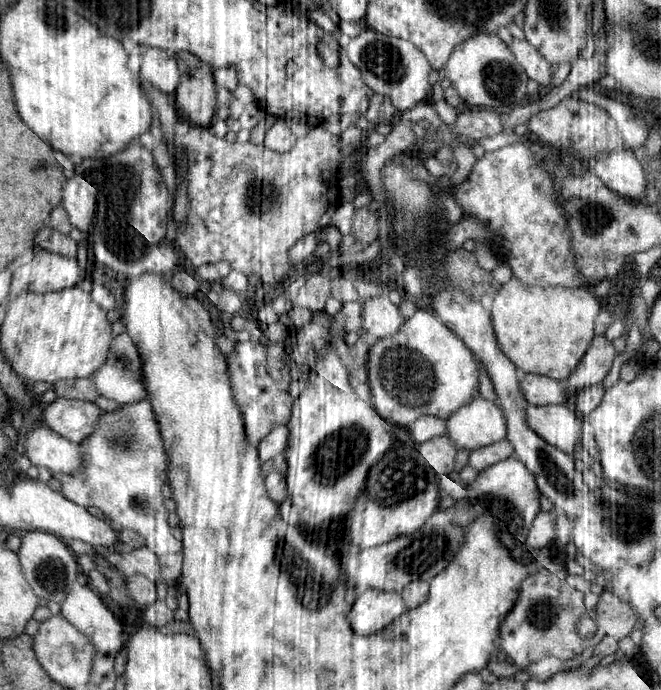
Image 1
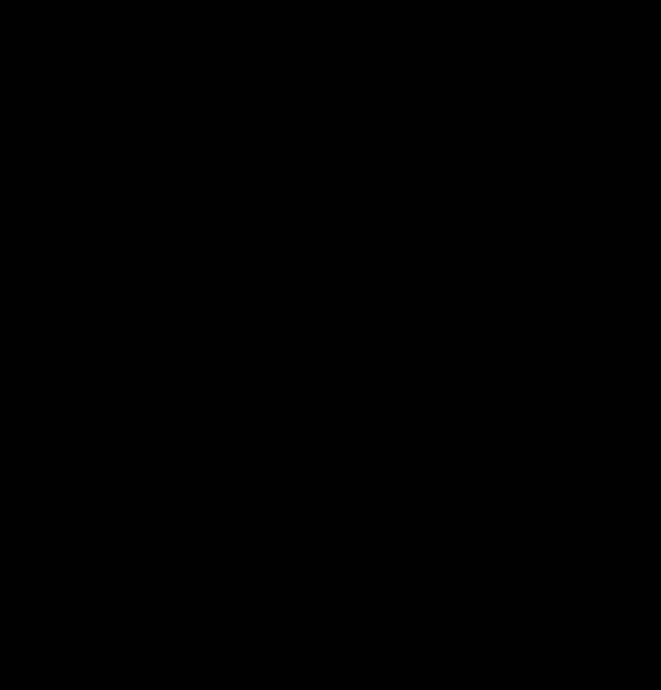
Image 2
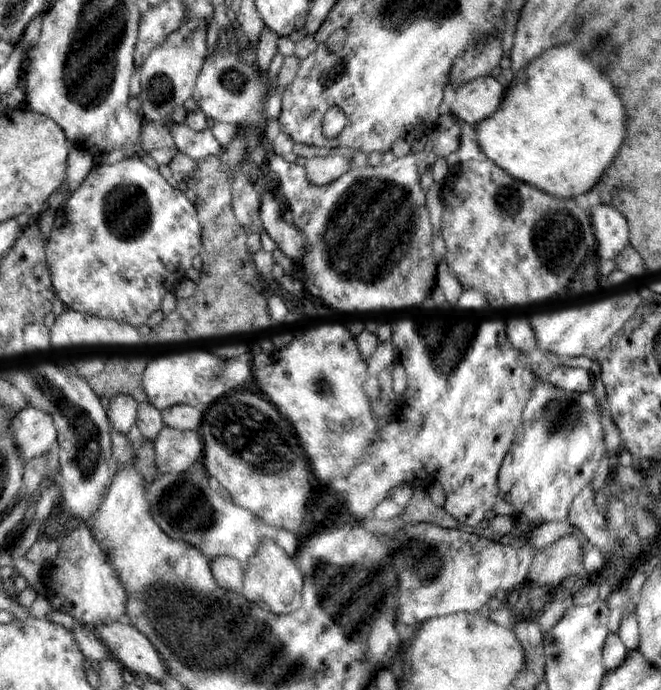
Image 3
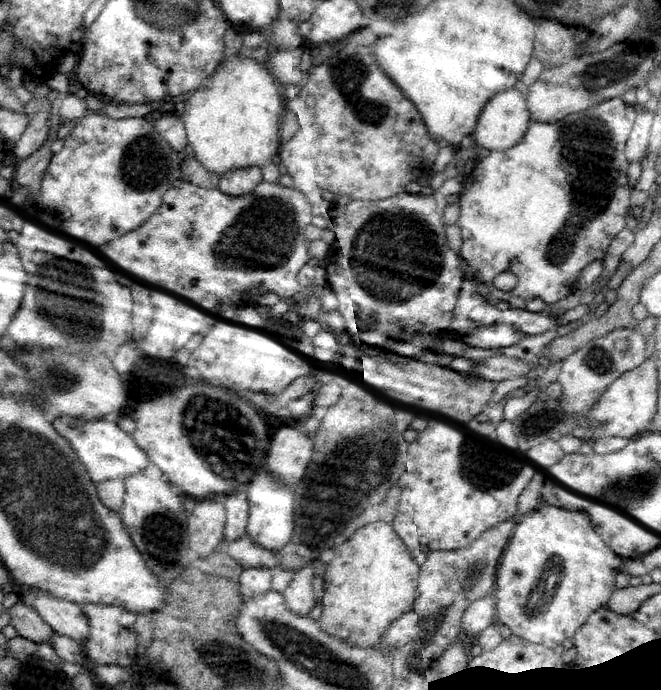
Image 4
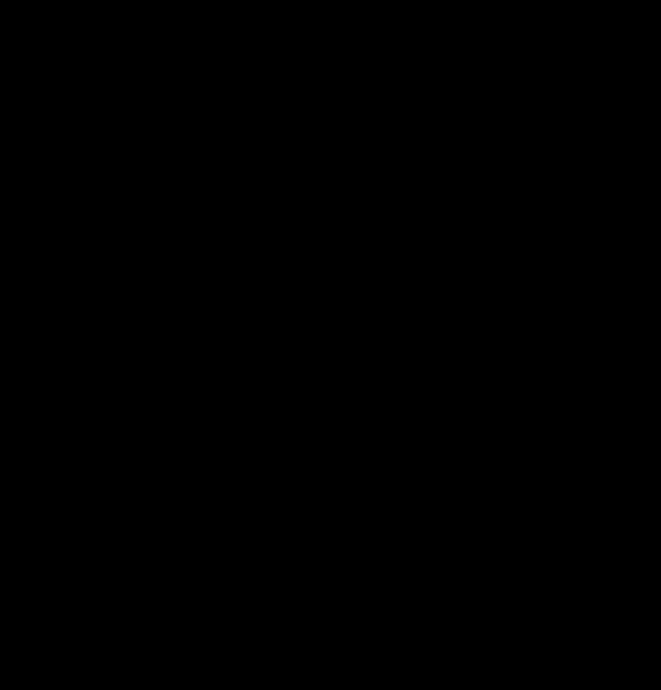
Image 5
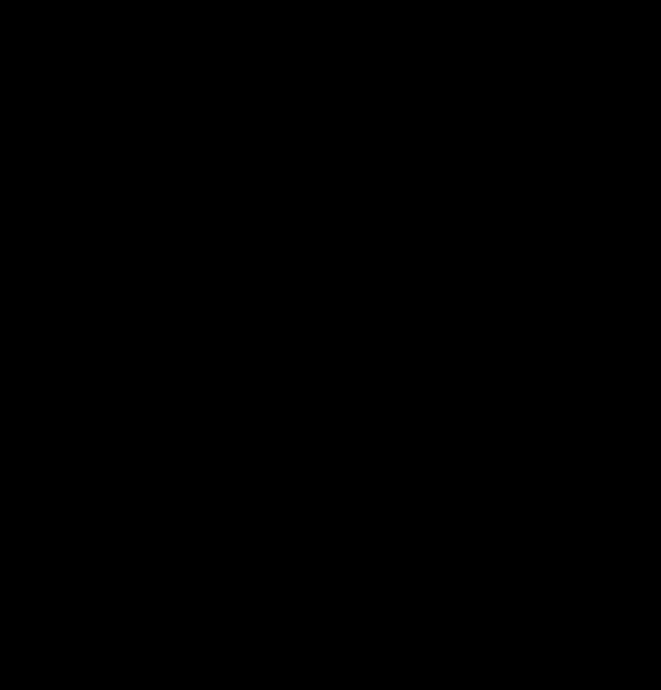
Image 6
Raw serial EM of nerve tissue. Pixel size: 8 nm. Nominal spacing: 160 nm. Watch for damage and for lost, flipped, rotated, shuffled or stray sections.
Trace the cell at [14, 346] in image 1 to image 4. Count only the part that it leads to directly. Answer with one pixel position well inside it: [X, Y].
[232, 123]

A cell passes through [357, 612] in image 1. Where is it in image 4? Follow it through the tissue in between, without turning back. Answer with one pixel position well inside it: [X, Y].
[106, 453]

